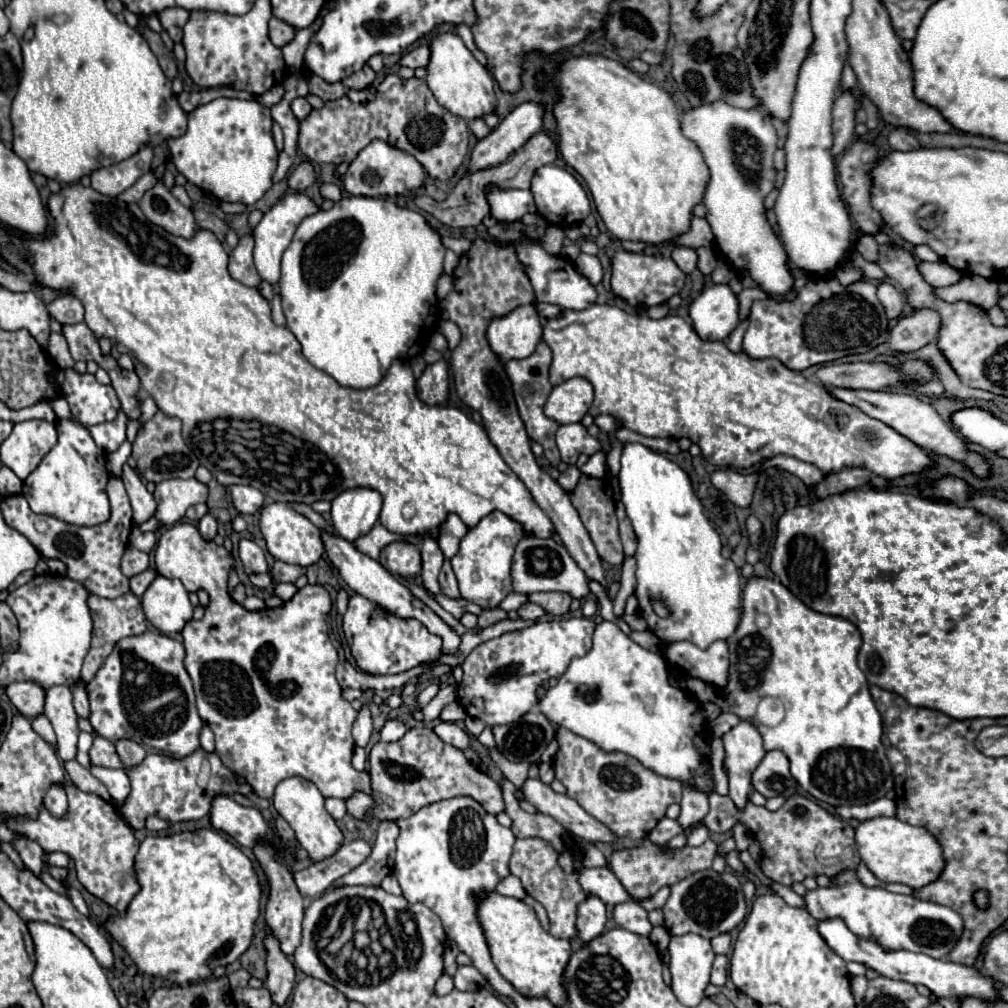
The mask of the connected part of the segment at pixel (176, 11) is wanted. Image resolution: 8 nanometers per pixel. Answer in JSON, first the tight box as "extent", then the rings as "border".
{"extent":[158,7,188,41],"border":[[[172,7],[172,9],[164,9],[158,15],[162,27],[168,31],[168,35],[172,37],[172,41],[180,41],[182,39],[182,27],[184,21],[188,21],[188,11],[180,9],[180,7]]]}

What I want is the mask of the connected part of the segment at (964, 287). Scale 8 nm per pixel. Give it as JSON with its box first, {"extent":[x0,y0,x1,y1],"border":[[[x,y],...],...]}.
{"extent":[934,275,998,311],"border":[[[964,275],[962,281],[956,285],[936,287],[934,295],[948,303],[968,301],[968,303],[974,303],[988,311],[990,307],[994,307],[998,303],[998,283],[988,281],[984,277],[976,277],[976,275]]]}

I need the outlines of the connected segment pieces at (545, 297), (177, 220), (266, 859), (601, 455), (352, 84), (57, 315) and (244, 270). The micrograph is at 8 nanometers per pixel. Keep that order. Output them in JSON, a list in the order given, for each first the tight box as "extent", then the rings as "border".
[{"extent":[516,239,598,311],"border":[[[536,239],[520,241],[516,255],[518,255],[518,261],[522,263],[532,287],[534,287],[536,301],[552,303],[552,305],[558,305],[562,309],[578,309],[578,311],[588,309],[592,303],[596,303],[598,293],[596,293],[594,285],[582,273],[576,271],[572,261],[568,261],[562,255],[548,253]]]},{"extent":[140,185,198,239],"border":[[[156,185],[154,189],[146,191],[140,199],[140,209],[154,225],[172,235],[192,239],[198,231],[192,211],[186,209],[164,185]]]},{"extent":[254,845,304,955],"border":[[[256,845],[254,853],[256,853],[258,861],[262,863],[262,867],[266,871],[266,877],[270,881],[270,897],[268,897],[268,905],[266,905],[266,923],[270,927],[270,933],[278,939],[282,953],[292,955],[296,951],[296,947],[300,945],[300,941],[302,941],[304,899],[300,897],[300,893],[298,893],[298,889],[292,881],[292,873],[284,865],[284,861],[274,855],[274,851],[268,845]]]},{"extent":[580,451,606,479],"border":[[[604,451],[594,453],[594,455],[586,461],[586,465],[580,467],[580,471],[582,471],[584,475],[588,475],[588,477],[602,479],[602,477],[606,475],[606,453],[604,453]]]},{"extent":[342,65,376,91],"border":[[[364,65],[364,69],[360,69],[360,71],[352,73],[352,75],[350,75],[348,79],[344,79],[342,83],[344,83],[344,87],[348,87],[348,89],[362,91],[362,89],[366,89],[366,87],[370,87],[370,85],[372,85],[374,77],[376,77],[376,73],[374,73],[368,65]]]},{"extent":[48,295,84,325],"border":[[[72,295],[56,297],[48,305],[48,313],[62,325],[72,325],[72,323],[84,321],[84,305]]]},{"extent":[228,235,260,287],"border":[[[242,235],[238,245],[232,249],[230,253],[230,263],[228,263],[228,271],[230,275],[248,285],[248,287],[258,287],[260,285],[260,275],[254,267],[254,261],[252,261],[252,249],[254,249],[254,239],[252,235]]]}]

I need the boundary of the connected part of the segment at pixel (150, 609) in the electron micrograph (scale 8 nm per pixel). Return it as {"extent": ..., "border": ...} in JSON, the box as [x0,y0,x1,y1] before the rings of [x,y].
{"extent":[142,575,192,633],"border":[[[158,575],[142,595],[146,619],[162,633],[176,633],[192,619],[188,591],[178,579]]]}

